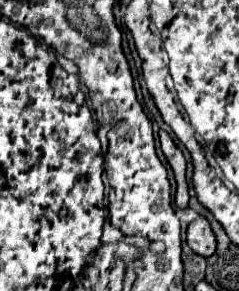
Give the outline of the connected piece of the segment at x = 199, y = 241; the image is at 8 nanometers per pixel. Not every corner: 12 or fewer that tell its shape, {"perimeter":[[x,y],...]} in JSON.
{"perimeter":[[203,215],[187,227],[187,245],[203,257],[215,253],[215,235]]}

